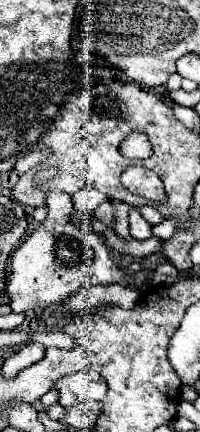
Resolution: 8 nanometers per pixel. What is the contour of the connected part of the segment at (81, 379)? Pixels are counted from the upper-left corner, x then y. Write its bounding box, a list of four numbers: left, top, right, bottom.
[53,374,107,408]

